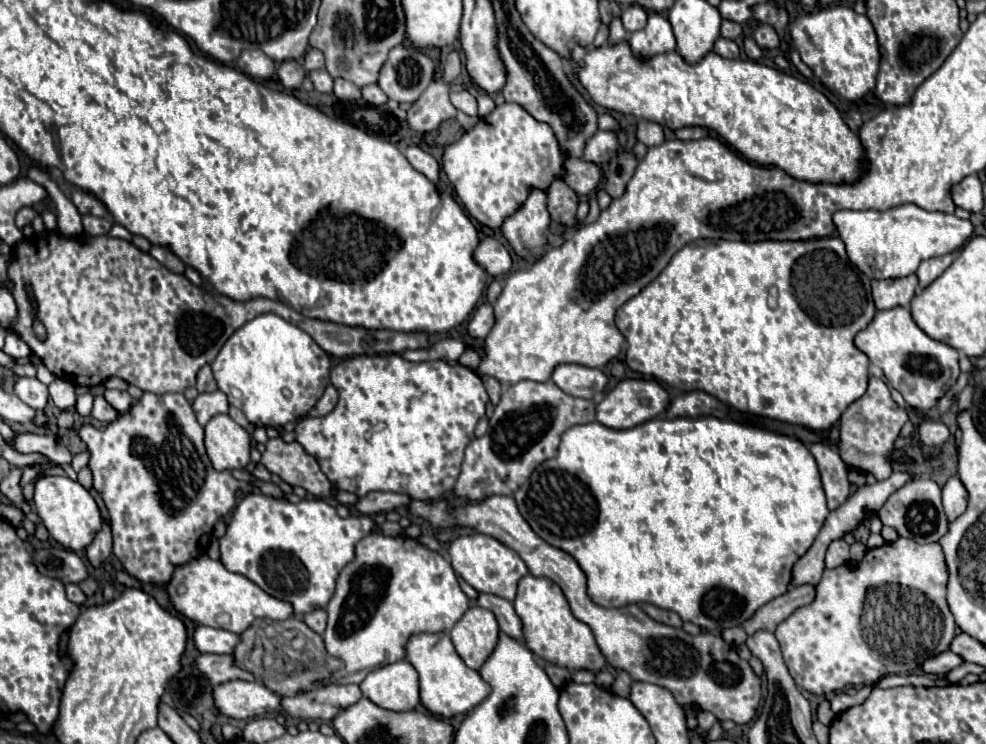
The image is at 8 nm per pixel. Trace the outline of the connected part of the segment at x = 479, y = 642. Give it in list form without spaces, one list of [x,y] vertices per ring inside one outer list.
[[[472,605],[454,625],[450,637],[462,661],[470,669],[478,671],[494,651],[498,643],[498,633],[498,621],[492,611]]]

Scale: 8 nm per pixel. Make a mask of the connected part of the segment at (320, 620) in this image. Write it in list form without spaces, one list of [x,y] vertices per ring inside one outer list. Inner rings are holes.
[[[314,609],[312,613],[304,615],[302,619],[304,619],[304,623],[306,623],[312,631],[316,631],[318,635],[324,633],[324,629],[326,629],[326,611],[324,611],[324,609]]]

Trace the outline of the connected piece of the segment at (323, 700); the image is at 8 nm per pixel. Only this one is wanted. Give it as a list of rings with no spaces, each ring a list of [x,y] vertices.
[[[324,685],[316,687],[312,691],[294,695],[294,697],[282,697],[280,705],[286,711],[286,715],[294,719],[322,719],[330,721],[334,719],[342,709],[354,705],[362,697],[362,691],[358,685]]]

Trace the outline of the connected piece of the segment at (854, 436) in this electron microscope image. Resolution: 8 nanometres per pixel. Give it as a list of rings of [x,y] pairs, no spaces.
[[[870,377],[866,393],[860,399],[856,399],[842,413],[840,447],[838,447],[840,457],[852,469],[862,469],[866,473],[874,473],[874,477],[878,481],[888,479],[888,475],[892,473],[892,463],[888,461],[888,455],[892,453],[894,441],[898,439],[898,433],[906,421],[908,421],[906,411],[892,401],[886,383],[882,379]]]

